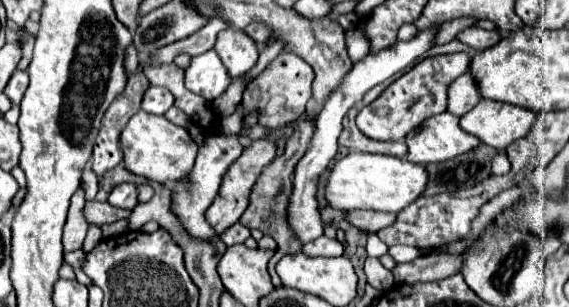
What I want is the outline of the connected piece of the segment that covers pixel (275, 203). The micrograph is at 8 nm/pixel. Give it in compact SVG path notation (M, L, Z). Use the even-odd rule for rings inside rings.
M311 112L309 116L305 116L303 120L299 120L299 122L295 124L291 136L287 138L283 156L277 156L277 158L263 170L263 174L259 176L259 180L257 180L253 192L251 192L249 208L245 210L245 214L243 214L243 218L241 218L243 226L247 226L249 230L259 228L263 234L273 236L275 242L277 242L277 252L273 254L271 264L269 264L269 274L271 274L271 280L273 280L273 286L275 286L275 288L281 286L279 276L277 276L277 272L275 272L275 264L279 262L279 258L283 258L283 256L287 256L287 254L291 254L291 252L301 252L301 248L303 248L303 244L295 238L295 234L293 234L293 230L291 230L291 226L289 226L289 222L287 222L287 206L289 206L289 196L291 196L291 190L293 190L293 186L291 186L293 170L295 170L297 162L303 158L303 154L307 152L307 144L309 144L311 136L313 136L313 130L315 130L315 128L313 128L313 120L315 120L315 118L317 118L317 112Z

